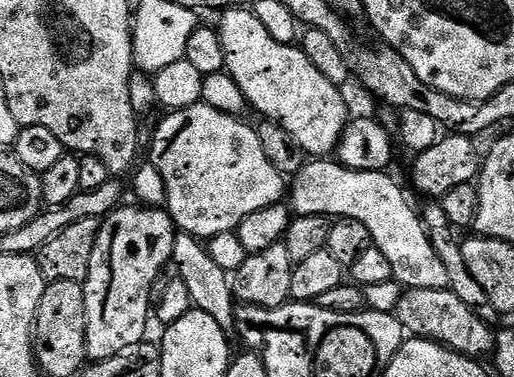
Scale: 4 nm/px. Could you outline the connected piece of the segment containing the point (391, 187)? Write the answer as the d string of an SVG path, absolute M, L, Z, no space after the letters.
M315 158L303 166L301 172L295 174L289 184L289 204L297 215L325 215L330 218L349 218L360 220L369 229L372 245L381 249L389 259L393 269L393 280L404 289L413 288L449 288L449 274L445 264L434 251L428 238L426 227L417 210L413 210L402 188L389 176L386 171L357 172L347 169L337 160Z

